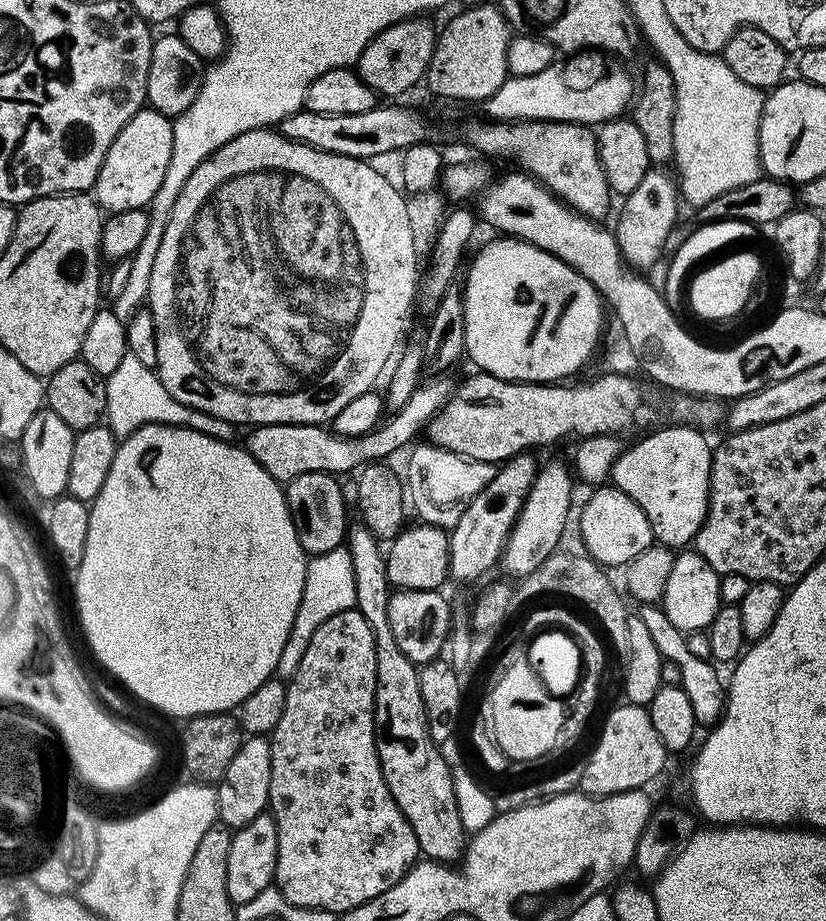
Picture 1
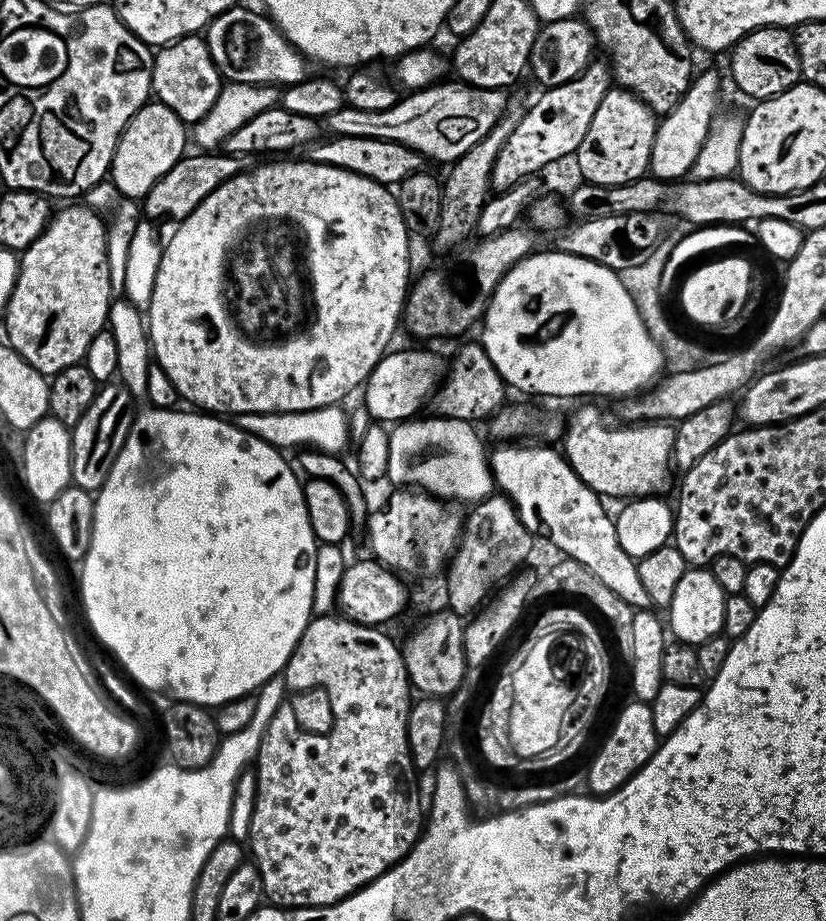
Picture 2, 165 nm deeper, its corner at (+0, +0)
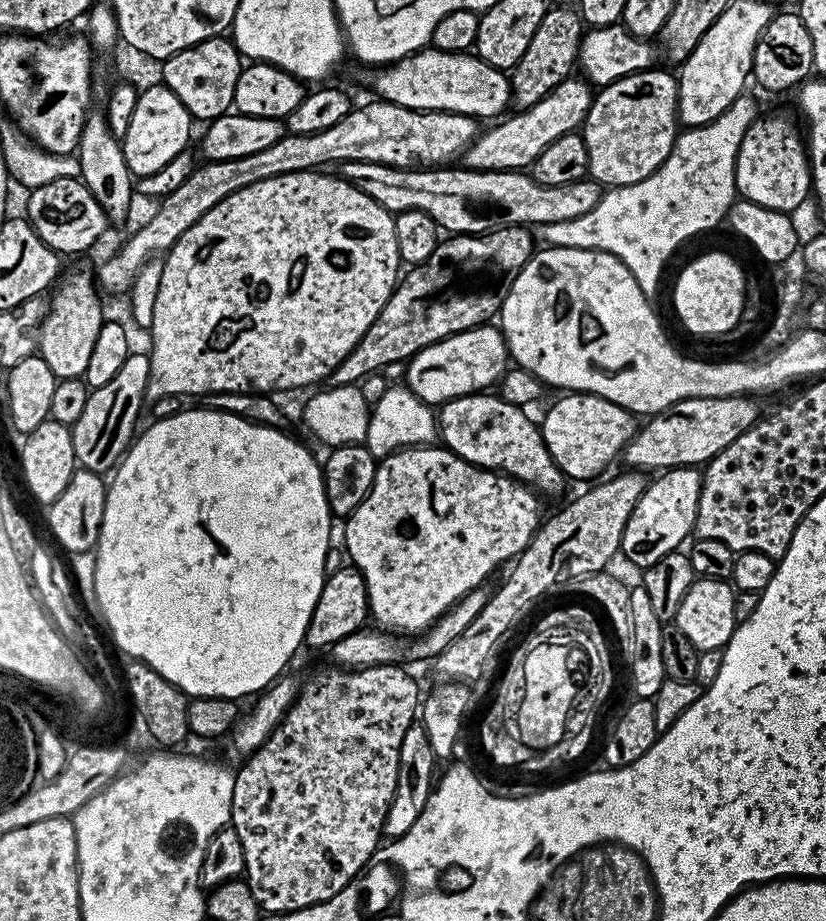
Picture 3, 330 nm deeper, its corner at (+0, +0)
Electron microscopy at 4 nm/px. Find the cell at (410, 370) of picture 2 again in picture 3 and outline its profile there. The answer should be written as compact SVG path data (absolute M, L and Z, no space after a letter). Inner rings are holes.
M481 326L448 336L416 353L406 364L406 387L423 404L439 406L448 400L457 400L460 396L483 393L491 389L488 388L491 384L492 387L499 385L509 367L508 344L504 340L503 331L496 326Z

